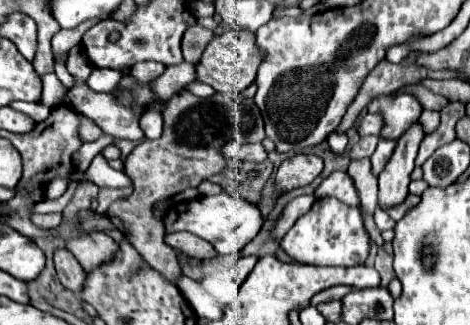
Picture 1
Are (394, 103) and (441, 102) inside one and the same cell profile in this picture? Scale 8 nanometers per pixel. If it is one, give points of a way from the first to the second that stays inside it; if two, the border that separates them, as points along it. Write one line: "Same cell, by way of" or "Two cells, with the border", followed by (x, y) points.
Two cells, with the border (392, 94), (399, 94), (399, 92), (409, 92), (419, 100), (424, 110)

